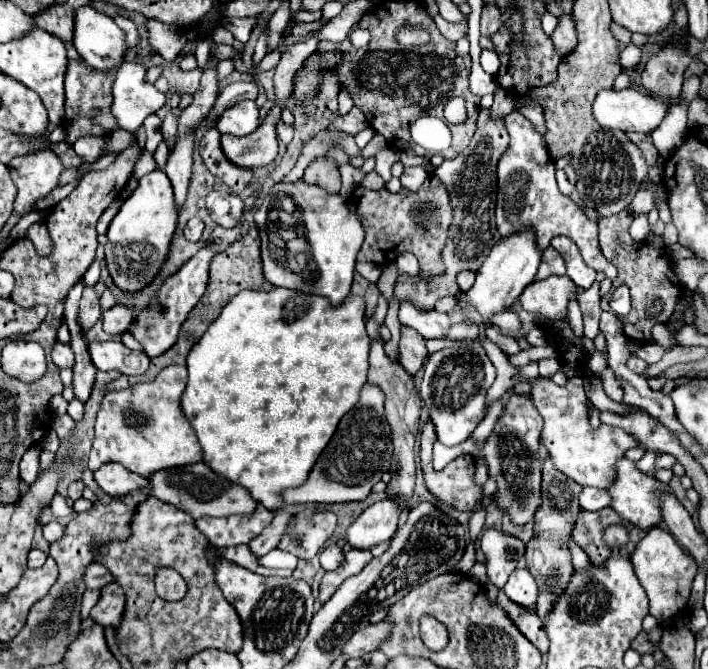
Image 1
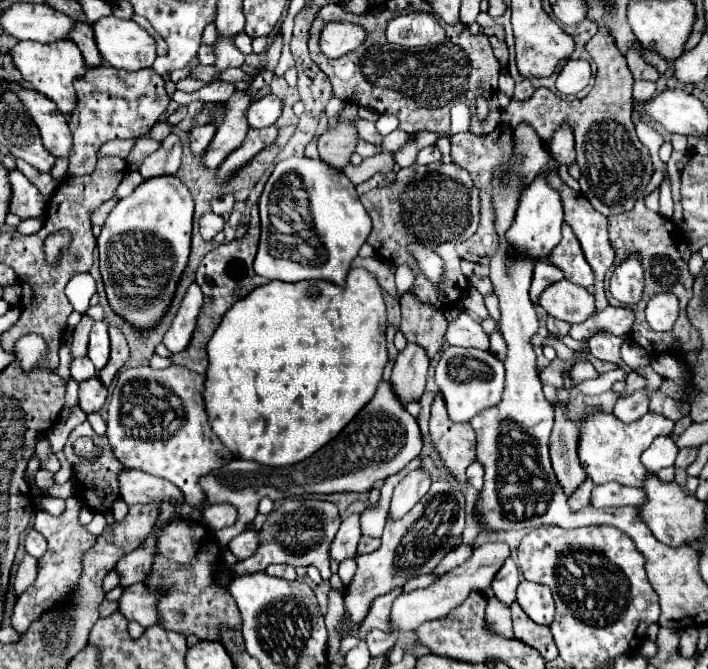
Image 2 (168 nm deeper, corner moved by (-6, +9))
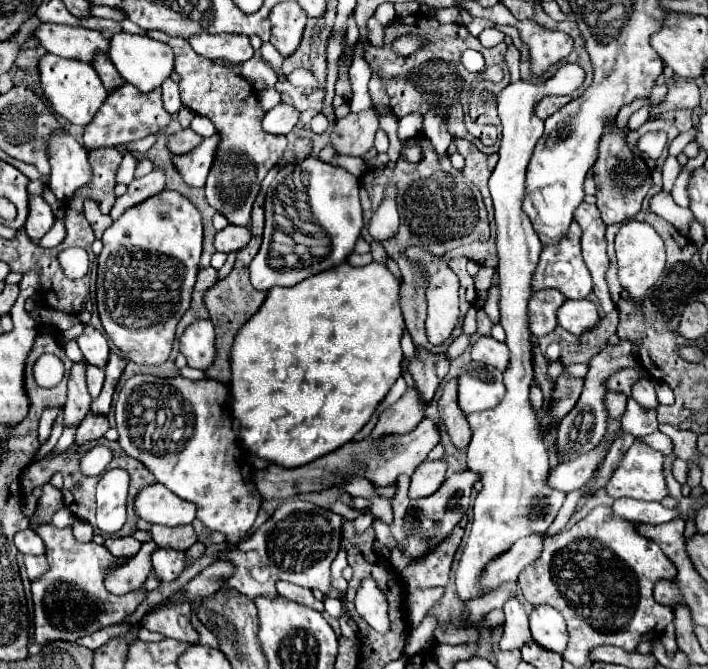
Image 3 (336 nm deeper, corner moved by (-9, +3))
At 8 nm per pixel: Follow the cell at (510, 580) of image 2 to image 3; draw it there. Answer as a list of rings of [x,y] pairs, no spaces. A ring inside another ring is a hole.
[[[512,594],[506,604],[504,604],[504,636],[500,640],[502,650],[514,650],[522,648],[526,640],[530,640],[530,630],[528,630],[528,614],[526,614],[526,604],[520,596]]]

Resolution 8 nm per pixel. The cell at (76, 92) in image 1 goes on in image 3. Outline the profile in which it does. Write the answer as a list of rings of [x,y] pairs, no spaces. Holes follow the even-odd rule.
[[[124,82],[122,86],[108,92],[106,102],[100,106],[96,116],[90,120],[90,124],[84,126],[84,146],[88,152],[102,148],[102,146],[122,146],[140,138],[146,138],[148,134],[156,134],[164,130],[170,124],[172,116],[166,112],[162,104],[160,88],[154,88],[152,92],[142,92],[134,88],[132,84]]]

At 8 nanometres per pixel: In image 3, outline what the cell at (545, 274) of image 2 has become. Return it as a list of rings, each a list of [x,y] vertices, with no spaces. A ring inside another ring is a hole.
[[[542,288],[536,292],[530,300],[528,312],[530,312],[530,328],[534,330],[534,336],[540,338],[544,334],[550,334],[556,328],[556,310],[564,304],[562,292],[554,288]]]

